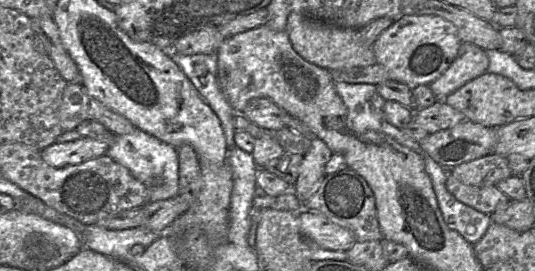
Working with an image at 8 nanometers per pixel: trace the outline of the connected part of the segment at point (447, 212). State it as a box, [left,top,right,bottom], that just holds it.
[425,158,493,245]

